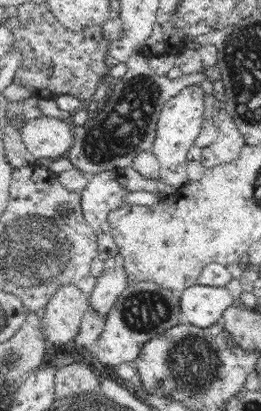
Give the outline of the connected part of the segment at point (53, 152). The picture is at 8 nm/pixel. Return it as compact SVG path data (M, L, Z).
M41 117L20 121L22 141L36 159L55 160L65 157L74 144L74 131L58 118Z

